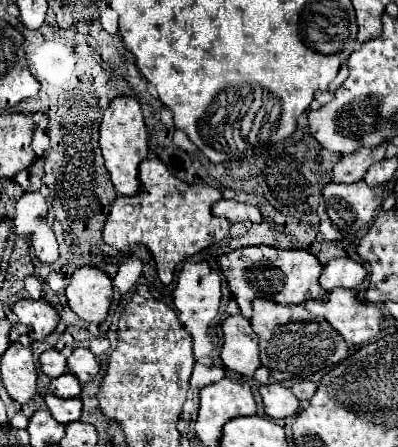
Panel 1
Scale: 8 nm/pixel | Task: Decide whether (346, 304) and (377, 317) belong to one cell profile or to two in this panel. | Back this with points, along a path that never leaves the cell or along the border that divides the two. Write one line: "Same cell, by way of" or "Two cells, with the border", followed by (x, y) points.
Same cell, by way of (362, 312)

